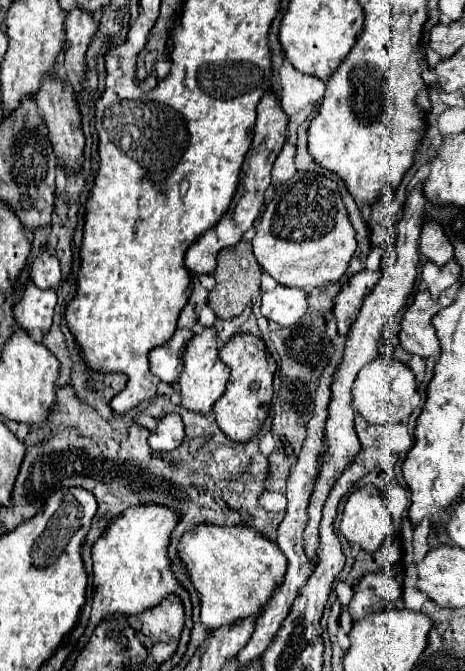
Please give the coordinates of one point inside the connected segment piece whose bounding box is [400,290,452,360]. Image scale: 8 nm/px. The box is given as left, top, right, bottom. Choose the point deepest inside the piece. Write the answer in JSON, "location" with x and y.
{"location":[417,336]}

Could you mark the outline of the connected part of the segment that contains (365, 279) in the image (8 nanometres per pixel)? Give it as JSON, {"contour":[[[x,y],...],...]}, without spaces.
{"contour":[[[362,270],[362,272],[354,274],[348,280],[348,284],[340,290],[340,294],[334,300],[334,316],[338,322],[338,334],[342,334],[342,336],[348,334],[364,296],[368,296],[370,288],[376,284],[378,278],[380,278],[380,272]]]}

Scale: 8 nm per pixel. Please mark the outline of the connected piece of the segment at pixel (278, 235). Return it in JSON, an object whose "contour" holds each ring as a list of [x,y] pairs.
{"contour":[[[296,172],[276,188],[252,246],[260,268],[278,284],[310,290],[338,282],[356,252],[356,232],[342,204],[338,182],[312,172]]]}

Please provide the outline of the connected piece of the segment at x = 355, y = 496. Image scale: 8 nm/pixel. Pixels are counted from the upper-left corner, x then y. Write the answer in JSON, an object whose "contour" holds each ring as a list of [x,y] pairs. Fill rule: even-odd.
{"contour":[[[362,486],[352,492],[342,512],[340,532],[348,542],[360,544],[370,554],[378,552],[392,536],[392,516],[374,486]]]}

